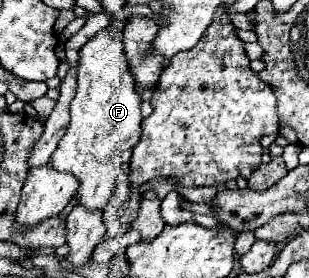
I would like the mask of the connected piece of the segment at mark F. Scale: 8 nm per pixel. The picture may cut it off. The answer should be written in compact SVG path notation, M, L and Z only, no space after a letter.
M109 29L97 33L79 51L77 61L77 93L71 101L71 121L53 151L49 165L55 171L65 171L77 177L79 187L73 201L89 211L105 211L115 181L121 175L121 151L131 149L141 135L139 95L135 91L135 79L125 59L121 35L113 37Z

